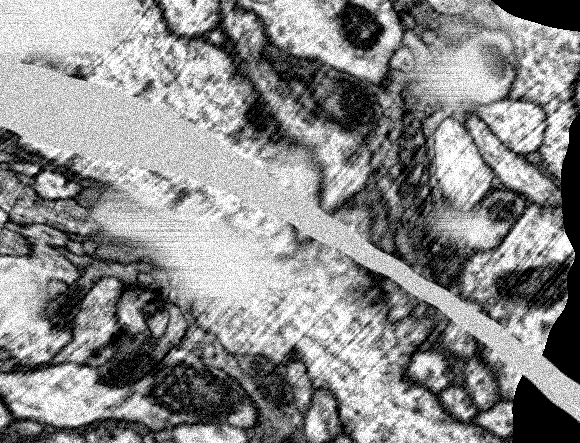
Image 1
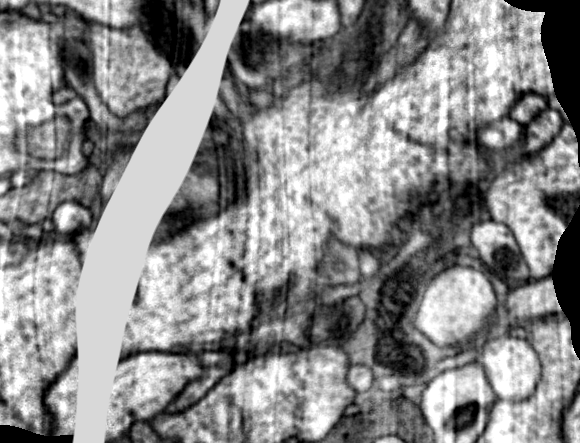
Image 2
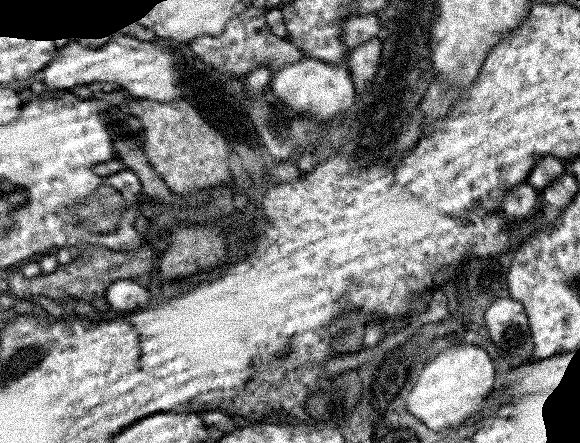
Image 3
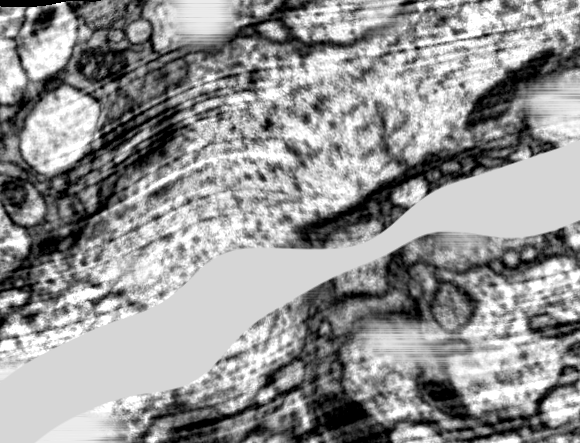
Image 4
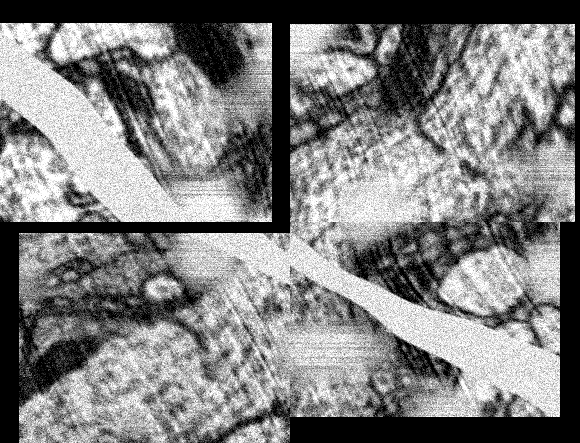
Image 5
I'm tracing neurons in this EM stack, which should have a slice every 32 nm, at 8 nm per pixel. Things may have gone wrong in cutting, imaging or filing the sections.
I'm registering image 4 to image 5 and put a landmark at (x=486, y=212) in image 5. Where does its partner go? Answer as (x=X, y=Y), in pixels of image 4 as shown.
(x=74, y=250)

